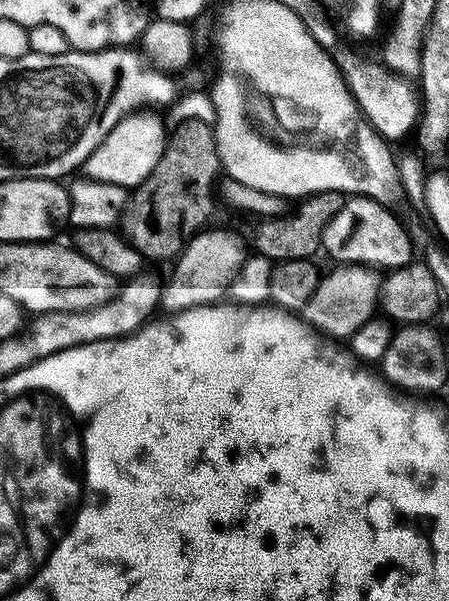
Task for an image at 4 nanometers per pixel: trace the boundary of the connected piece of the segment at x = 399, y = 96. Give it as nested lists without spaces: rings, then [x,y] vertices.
[[[340,37],[336,44],[330,44],[327,51],[340,70],[344,83],[356,101],[356,107],[364,119],[389,143],[396,144],[399,138],[410,135],[417,129],[421,118],[422,98],[417,87],[411,86],[409,79],[401,73],[389,70],[383,61],[363,58],[356,50],[347,46],[348,42]]]

